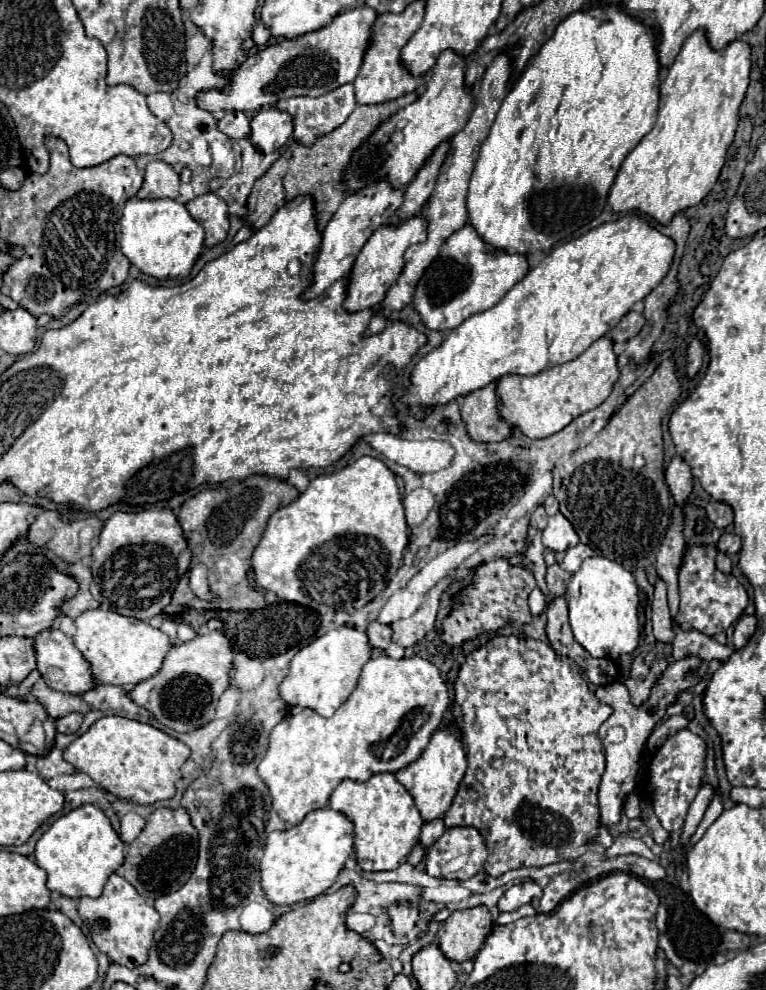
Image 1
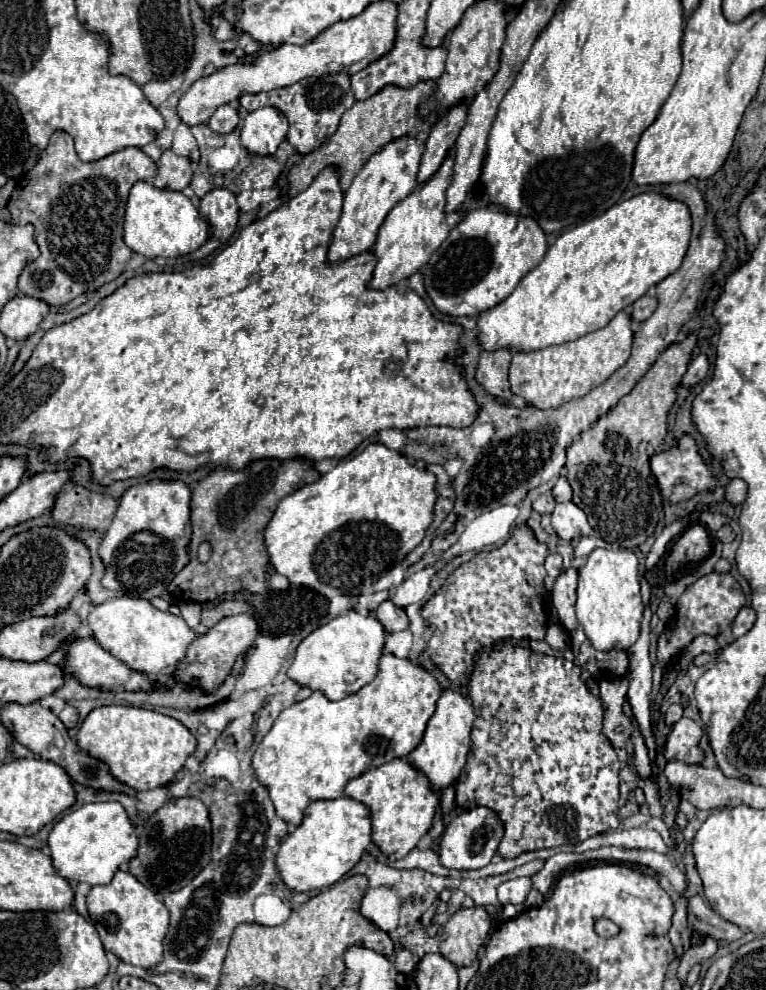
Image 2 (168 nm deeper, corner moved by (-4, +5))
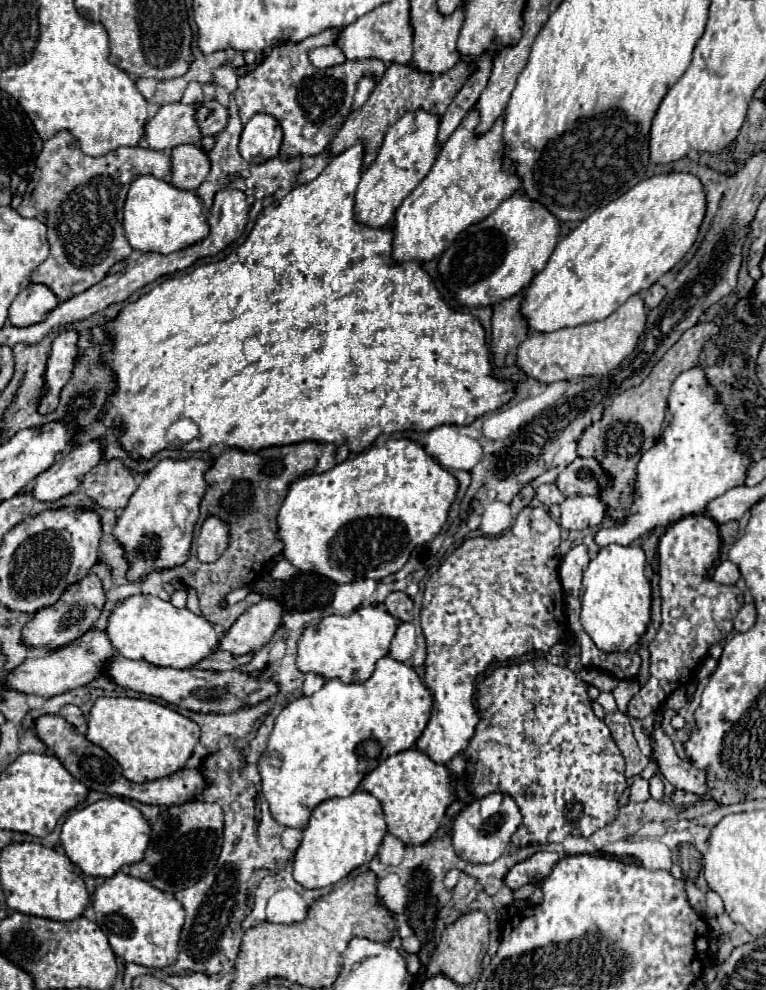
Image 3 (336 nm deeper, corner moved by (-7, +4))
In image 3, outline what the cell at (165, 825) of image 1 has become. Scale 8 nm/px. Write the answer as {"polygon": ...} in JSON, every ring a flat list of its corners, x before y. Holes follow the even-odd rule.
{"polygon":[[192,800,164,808,158,822,152,824,152,838,144,860,132,864,130,874,160,888,162,892,176,894,196,884,196,880,204,878,214,868,222,848,222,830,224,812,218,804]]}

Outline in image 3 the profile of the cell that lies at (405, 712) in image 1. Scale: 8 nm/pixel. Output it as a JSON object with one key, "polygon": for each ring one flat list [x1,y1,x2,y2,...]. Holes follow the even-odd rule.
{"polygon":[[384,656,376,662,374,674,364,684,344,684,342,680,328,680,316,694,302,696,290,702,276,718,274,730,268,738,268,748,260,758,262,794,270,804,272,818,288,828,304,830,314,806,334,796,350,796,360,786,362,778,372,772,388,756,410,750,432,712,432,694,422,684,412,666]]}

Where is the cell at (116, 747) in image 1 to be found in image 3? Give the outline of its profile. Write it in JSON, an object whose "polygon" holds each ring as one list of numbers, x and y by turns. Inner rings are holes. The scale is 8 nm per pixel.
{"polygon":[[98,698,88,714,86,738,120,762,130,782,146,782,170,776,186,766,200,726,176,710,144,698]]}

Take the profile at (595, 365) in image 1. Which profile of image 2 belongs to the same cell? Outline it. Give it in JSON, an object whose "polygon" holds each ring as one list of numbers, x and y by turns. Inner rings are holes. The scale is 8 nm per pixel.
{"polygon":[[621,311,615,319,609,321,607,327,593,331,577,341,531,353,513,353,509,367,511,391,513,395,523,397,527,405,535,409,561,407,561,403,585,397,593,387,605,383,613,371,621,369,631,355,631,341,631,317]]}

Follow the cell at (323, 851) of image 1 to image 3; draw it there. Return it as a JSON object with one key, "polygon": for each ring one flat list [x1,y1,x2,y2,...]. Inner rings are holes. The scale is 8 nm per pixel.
{"polygon":[[366,790,348,798,330,798,312,810,310,824,294,856,294,880,304,888,324,888,340,882,354,868,368,864,386,836,386,822,380,802]]}

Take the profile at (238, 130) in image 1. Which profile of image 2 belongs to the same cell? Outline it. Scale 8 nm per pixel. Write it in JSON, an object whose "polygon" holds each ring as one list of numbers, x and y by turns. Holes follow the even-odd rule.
{"polygon":[[221,105,207,123,215,133,231,133,239,125,239,111,235,105]]}

